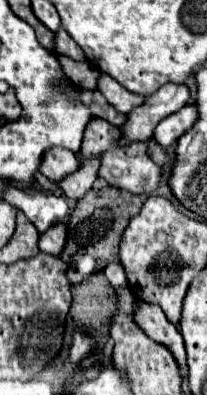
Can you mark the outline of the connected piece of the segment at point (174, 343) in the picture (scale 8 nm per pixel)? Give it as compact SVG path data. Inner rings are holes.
M136 297L134 303L136 303L134 315L132 315L134 323L140 329L144 329L144 333L150 339L166 345L172 351L172 355L176 357L176 361L180 365L182 375L186 377L186 371L188 371L186 369L186 351L184 351L184 341L182 341L182 335L180 335L178 327L174 327L168 321L168 317L162 313L162 309L158 305L150 305L148 301L142 301L138 297Z

